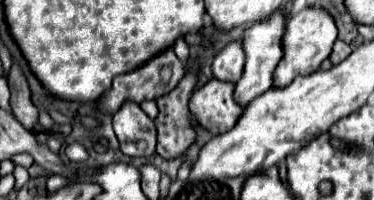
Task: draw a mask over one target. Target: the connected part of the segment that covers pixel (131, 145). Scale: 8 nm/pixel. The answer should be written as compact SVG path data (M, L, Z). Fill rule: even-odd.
M125 102L113 114L113 128L121 144L121 152L127 156L153 156L157 134L153 120L139 108L137 102ZM141 142L147 146L141 148Z

